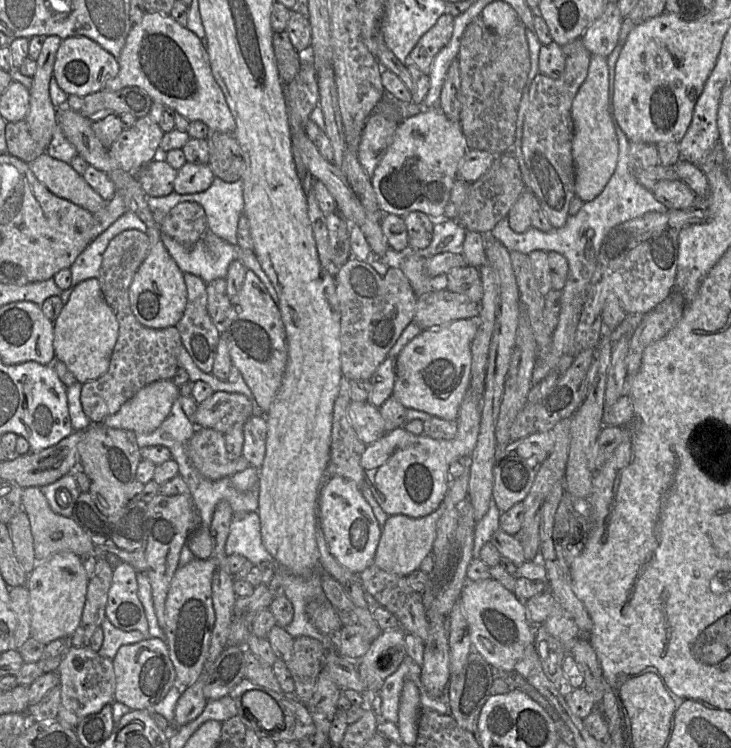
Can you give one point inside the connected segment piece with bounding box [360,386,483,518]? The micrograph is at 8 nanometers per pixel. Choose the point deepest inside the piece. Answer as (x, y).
(407, 474)

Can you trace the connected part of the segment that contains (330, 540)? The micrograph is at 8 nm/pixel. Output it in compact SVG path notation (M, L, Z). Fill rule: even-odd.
M329 476L319 492L318 514L329 551L341 566L359 574L374 563L381 527L354 482L340 476Z

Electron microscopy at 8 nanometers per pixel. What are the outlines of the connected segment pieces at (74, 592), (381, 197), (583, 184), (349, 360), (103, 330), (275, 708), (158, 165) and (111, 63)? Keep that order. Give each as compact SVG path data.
M59 552L36 564L26 582L30 595L32 638L47 645L58 638L73 635L80 626L88 580L80 557L73 552Z
M437 106L423 109L420 113L403 119L397 126L386 153L371 177L378 206L382 214L405 217L413 211L420 211L429 218L444 216L459 164L468 148L460 121L450 120Z
M592 55L586 79L579 88L571 108L574 128L572 157L575 168L575 195L583 202L595 199L615 171L618 139L610 112L609 69L604 56Z
M355 257L335 271L335 283L341 313L342 376L349 381L370 381L404 329L413 321L417 296L399 268L389 267L386 275L381 276L367 262Z
M90 278L75 286L53 327L55 359L66 365L76 381L84 384L107 372L118 339L119 323L103 296L98 279Z
M257 690L247 691L242 696L244 708L253 717L256 725L267 731L283 729L284 716L275 699Z
M159 155L134 174L147 196L163 197L174 192L177 172L178 170L164 159L164 155Z
M71 36L61 41L53 67L53 76L68 95L86 96L104 88L107 80L119 72L119 62L111 53L86 36Z

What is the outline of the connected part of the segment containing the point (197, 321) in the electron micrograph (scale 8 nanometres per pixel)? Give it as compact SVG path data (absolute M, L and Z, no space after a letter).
M184 273L184 281L187 304L176 327L195 365L203 372L211 373L220 328L212 322L207 310L207 283L191 273Z

